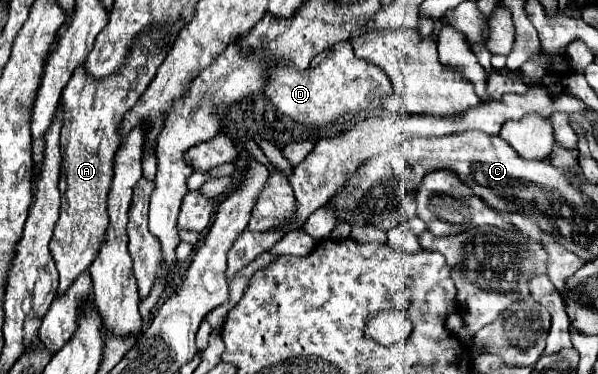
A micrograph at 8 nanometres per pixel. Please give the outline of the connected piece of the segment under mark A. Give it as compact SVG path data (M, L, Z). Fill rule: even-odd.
M144 29L128 54L124 63L124 77L116 81L92 81L92 77L84 77L84 67L76 71L76 77L68 81L64 93L62 93L62 167L60 167L60 221L56 223L54 237L50 241L50 253L54 257L60 283L58 293L64 295L66 289L74 283L74 279L84 273L92 261L96 259L108 231L108 213L106 213L106 201L108 191L112 183L112 167L114 167L114 155L120 145L120 137L116 137L120 129L120 121L124 113L128 113L140 95L146 91L150 81L156 75L156 69L164 61L167 51L162 49L164 43L164 29ZM100 145L104 145L104 155L100 151Z

